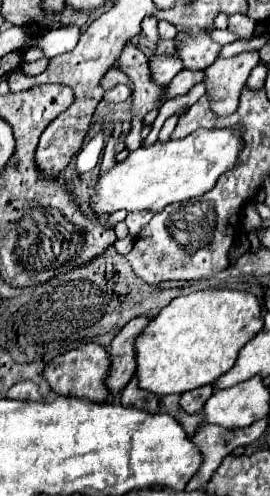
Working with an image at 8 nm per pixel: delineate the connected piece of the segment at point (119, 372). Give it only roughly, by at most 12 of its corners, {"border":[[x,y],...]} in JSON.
{"border":[[146,316],[130,320],[110,344],[104,382],[120,394],[136,372],[134,340]]}

